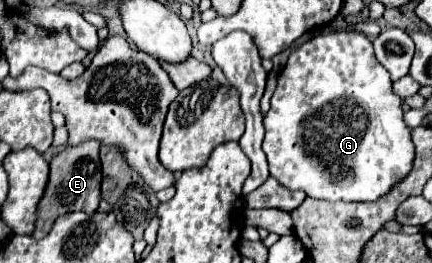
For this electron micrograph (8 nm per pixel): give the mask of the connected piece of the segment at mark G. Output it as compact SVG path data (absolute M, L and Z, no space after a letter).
M342 31L314 37L290 55L278 75L278 87L264 117L266 135L262 149L268 159L270 177L314 199L376 201L400 183L414 163L414 143L402 115L402 99L392 91L392 79L374 57L372 41L364 33Z

